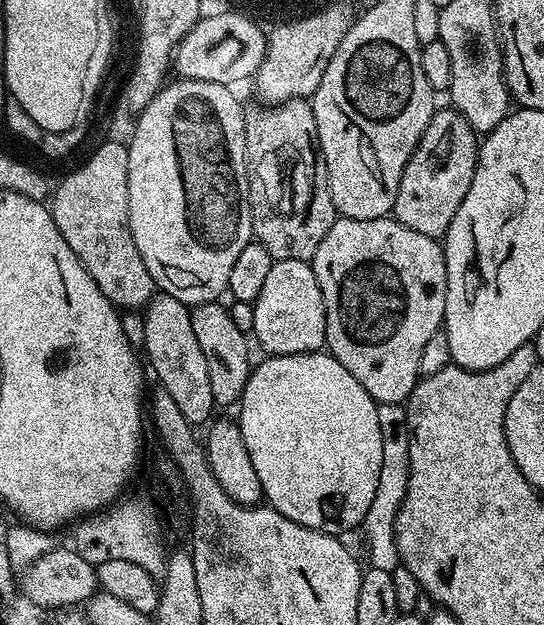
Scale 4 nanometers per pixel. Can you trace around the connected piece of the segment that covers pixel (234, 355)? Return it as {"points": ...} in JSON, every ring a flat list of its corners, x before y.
{"points":[[220,303,198,305,191,310,194,336,206,355,207,370,210,373,210,394,217,406,235,406,244,393,248,382,250,364,248,365,249,338,238,329,229,310]]}

